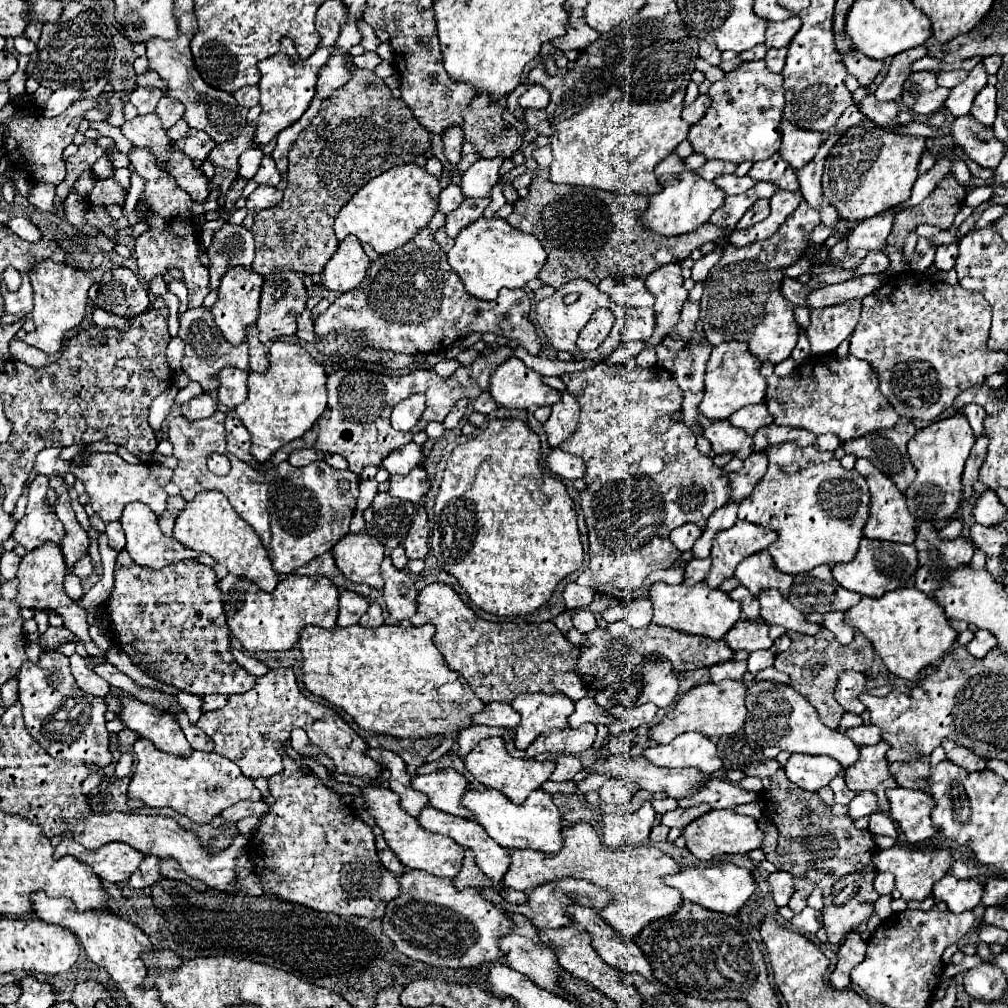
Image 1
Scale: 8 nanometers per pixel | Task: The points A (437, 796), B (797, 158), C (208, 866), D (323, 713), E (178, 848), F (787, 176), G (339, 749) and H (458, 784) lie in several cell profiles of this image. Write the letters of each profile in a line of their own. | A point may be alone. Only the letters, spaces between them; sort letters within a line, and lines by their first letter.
A H
B
C E
D G
F

